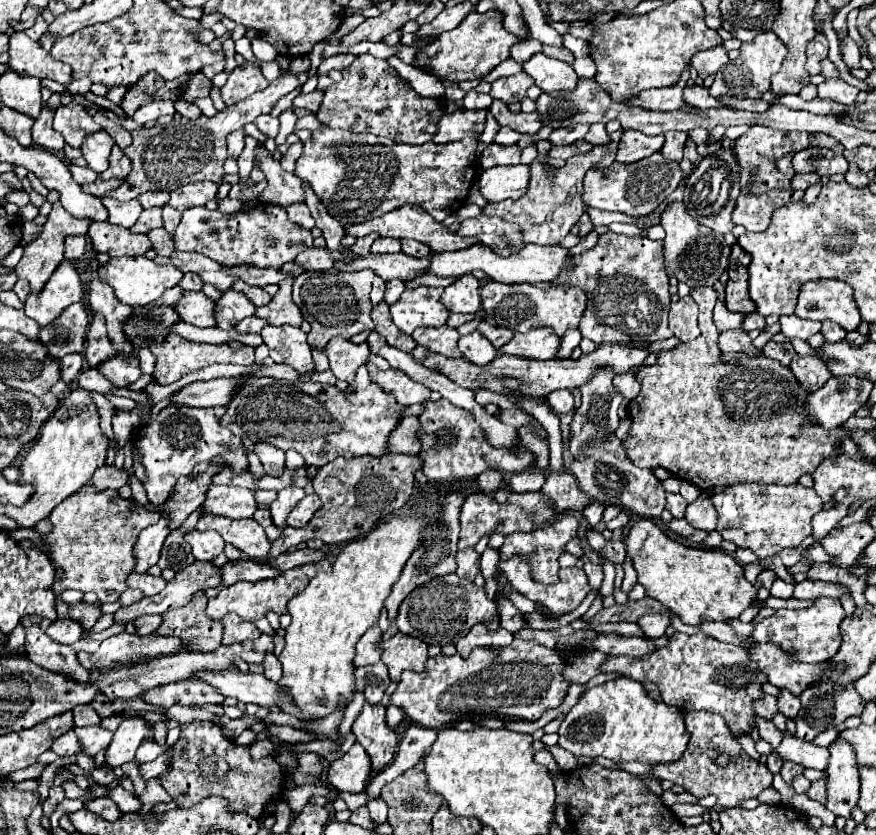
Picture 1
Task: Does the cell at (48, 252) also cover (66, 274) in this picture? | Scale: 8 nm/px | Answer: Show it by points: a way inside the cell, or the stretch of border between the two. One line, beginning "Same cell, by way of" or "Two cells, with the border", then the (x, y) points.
Two cells, with the border (30, 293), (39, 293), (47, 283), (47, 280), (52, 278), (55, 270), (64, 259)

